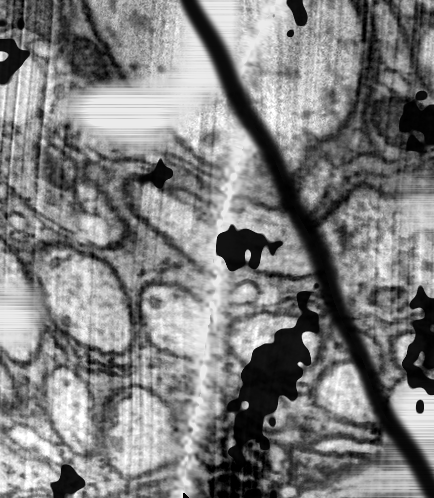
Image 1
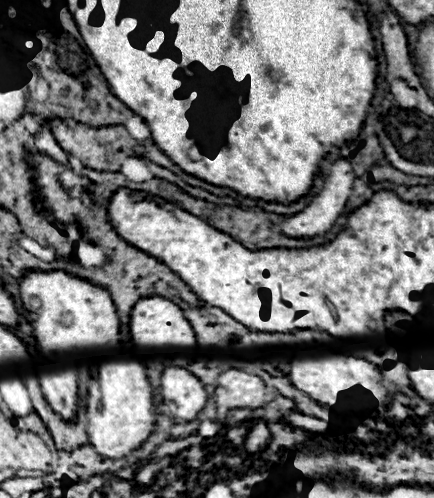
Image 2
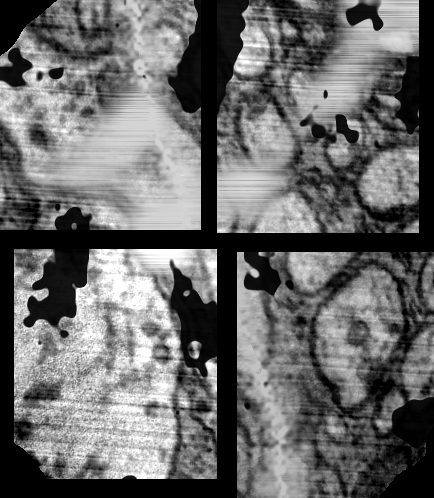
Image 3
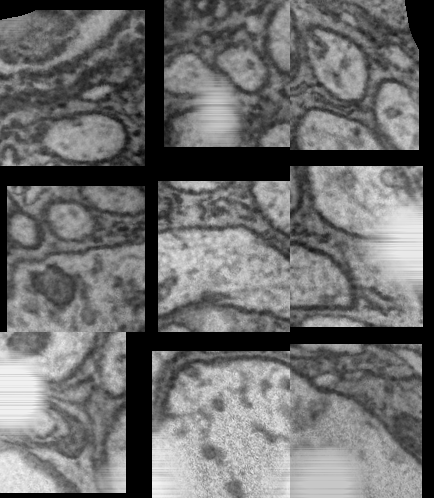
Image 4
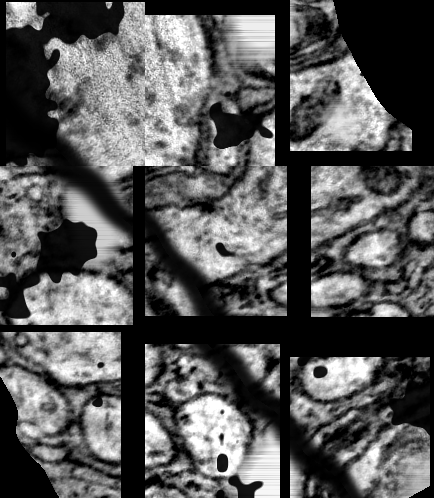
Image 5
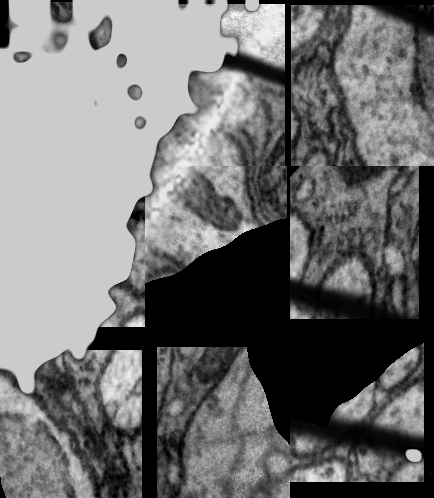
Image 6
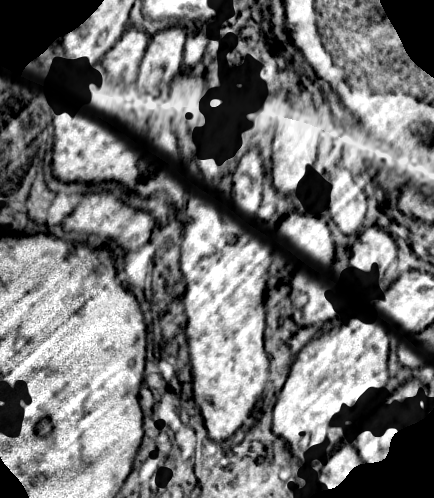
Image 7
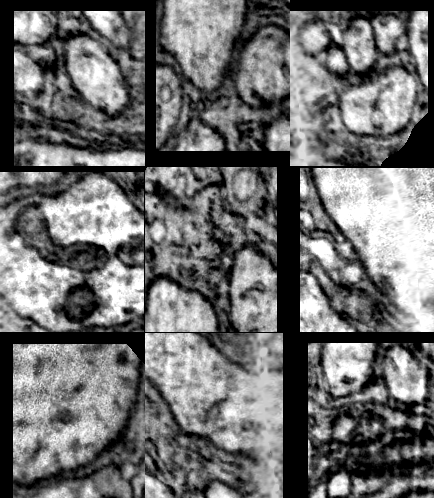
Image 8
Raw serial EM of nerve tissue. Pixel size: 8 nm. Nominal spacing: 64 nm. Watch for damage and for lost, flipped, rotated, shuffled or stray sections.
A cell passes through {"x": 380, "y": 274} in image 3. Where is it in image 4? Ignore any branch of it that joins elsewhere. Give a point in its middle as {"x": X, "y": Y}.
{"x": 344, "y": 171}

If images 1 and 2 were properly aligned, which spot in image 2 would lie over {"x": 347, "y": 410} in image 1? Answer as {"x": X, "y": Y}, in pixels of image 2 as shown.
{"x": 325, "y": 400}

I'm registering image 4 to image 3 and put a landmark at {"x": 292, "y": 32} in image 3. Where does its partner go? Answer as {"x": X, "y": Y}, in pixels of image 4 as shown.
{"x": 95, "y": 88}

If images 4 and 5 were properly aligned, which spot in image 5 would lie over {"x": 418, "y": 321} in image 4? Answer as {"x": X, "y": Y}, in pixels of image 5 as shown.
{"x": 7, "y": 196}

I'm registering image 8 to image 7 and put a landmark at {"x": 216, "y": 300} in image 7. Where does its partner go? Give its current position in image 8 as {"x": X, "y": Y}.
{"x": 188, "y": 367}

